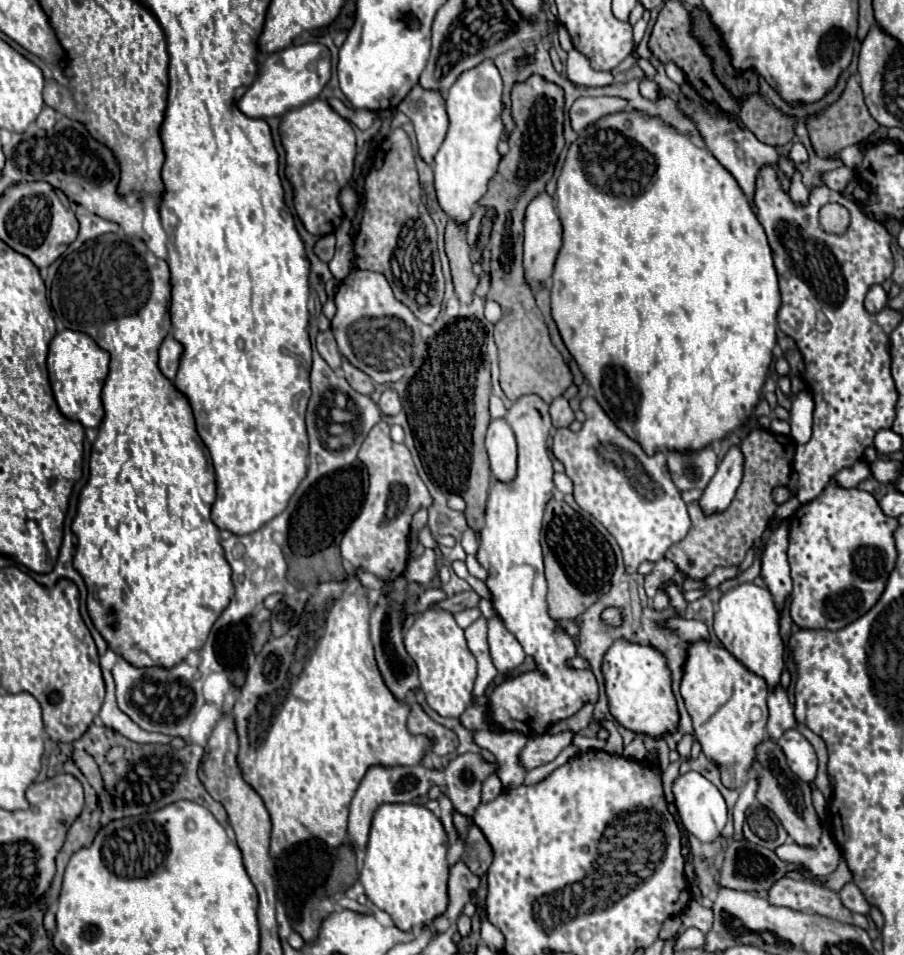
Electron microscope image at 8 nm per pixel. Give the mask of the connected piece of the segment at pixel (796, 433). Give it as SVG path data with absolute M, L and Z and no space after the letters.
M802 390L792 398L792 408L790 408L790 436L798 444L806 444L812 436L812 410L814 402L810 392Z

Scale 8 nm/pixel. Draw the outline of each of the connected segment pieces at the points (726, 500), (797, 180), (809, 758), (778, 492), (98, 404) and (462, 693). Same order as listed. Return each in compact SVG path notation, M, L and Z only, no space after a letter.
M730 446L722 462L718 464L718 470L710 484L704 490L704 496L700 498L700 506L706 514L722 512L730 506L744 474L744 454L740 446Z
M796 170L796 174L792 174L790 178L790 196L794 202L798 204L806 204L808 202L808 190L802 184L802 174Z
M794 728L786 730L778 740L778 746L784 750L786 762L796 776L800 776L806 782L812 782L816 778L816 770L818 770L816 752L812 744L798 730Z
M778 486L776 490L774 490L774 502L780 506L780 504L784 504L784 502L788 502L792 496L796 496L796 492L794 490L790 490L790 486Z
M62 330L52 338L48 348L48 374L54 398L66 418L78 420L86 428L100 426L104 418L100 392L108 376L108 362L108 352L102 350L88 334L80 334L76 330Z
M430 608L424 614L420 614L414 624L408 628L406 636L404 636L404 644L408 654L414 658L414 662L418 664L420 670L420 684L422 684L422 692L426 694L426 702L440 714L440 716L448 716L448 718L460 718L462 712L466 710L466 706L470 704L470 696L472 696L472 688L474 688L474 680L476 680L476 660L472 656L472 652L466 646L466 638L464 638L464 630L456 624L454 616L446 610L440 608Z

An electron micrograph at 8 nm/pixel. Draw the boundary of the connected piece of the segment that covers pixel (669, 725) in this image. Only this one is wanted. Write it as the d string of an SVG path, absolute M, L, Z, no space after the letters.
M616 640L604 654L602 674L608 708L618 724L632 732L644 732L650 736L660 736L676 730L678 708L670 686L670 668L660 650L636 640Z

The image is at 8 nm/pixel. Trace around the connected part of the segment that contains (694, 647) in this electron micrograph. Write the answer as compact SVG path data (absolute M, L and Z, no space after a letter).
M694 642L688 648L680 692L692 716L694 734L702 744L702 752L708 760L716 762L722 784L738 790L754 764L756 746L766 736L768 684L764 678L748 672L728 650L710 642Z

